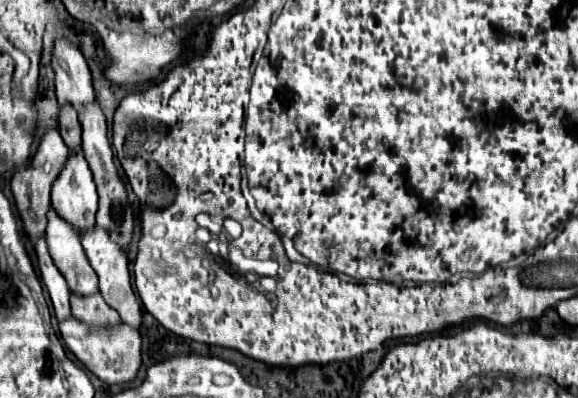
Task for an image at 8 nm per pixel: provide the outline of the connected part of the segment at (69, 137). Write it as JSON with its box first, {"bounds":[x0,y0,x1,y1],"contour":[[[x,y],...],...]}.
{"bounds":[59,106,81,150],"contour":[[[61,106],[59,132],[69,150],[77,150],[81,146],[81,124],[77,120],[77,112],[71,106]]]}

